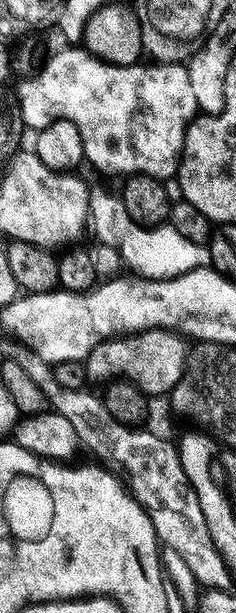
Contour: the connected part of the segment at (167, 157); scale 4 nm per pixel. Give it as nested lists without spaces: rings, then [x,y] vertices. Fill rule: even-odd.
[[[68,45],[65,51],[60,51],[57,55],[49,54],[46,62],[41,66],[39,72],[31,77],[25,78],[24,83],[20,87],[20,95],[18,91],[18,110],[20,118],[25,128],[39,129],[53,123],[55,119],[65,119],[74,125],[78,125],[78,133],[82,133],[82,145],[84,146],[84,158],[90,164],[93,163],[100,171],[117,171],[120,177],[129,175],[149,175],[161,181],[168,181],[176,174],[176,170],[180,167],[180,154],[184,148],[186,141],[186,129],[191,125],[193,119],[198,114],[198,108],[194,101],[194,88],[190,85],[190,73],[184,63],[162,63],[153,62],[153,67],[142,67],[143,65],[120,66],[118,64],[105,63],[101,59],[97,59],[87,49],[76,48],[76,45]]]

